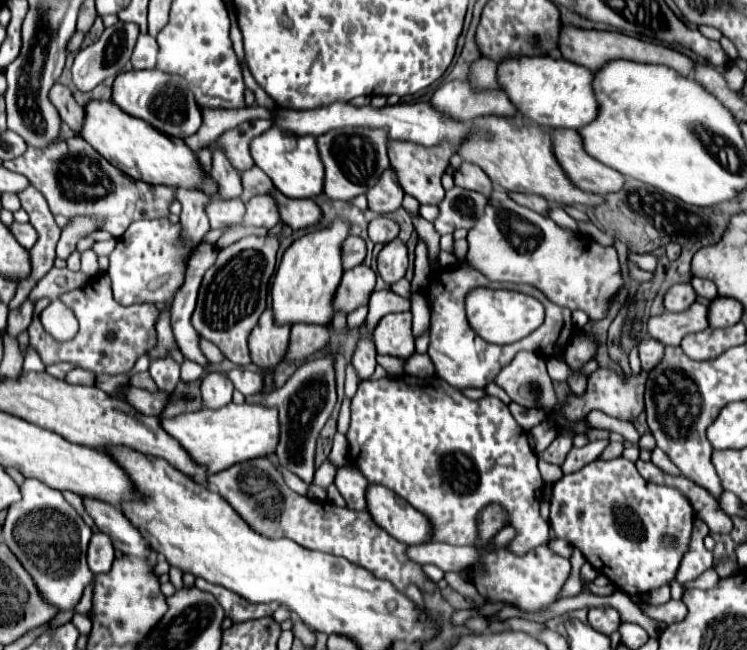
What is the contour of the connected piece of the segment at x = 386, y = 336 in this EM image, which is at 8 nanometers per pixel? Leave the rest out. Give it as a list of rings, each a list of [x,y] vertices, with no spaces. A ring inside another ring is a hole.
[[[390,313],[380,319],[374,329],[374,343],[380,355],[394,355],[408,359],[414,355],[412,313]]]

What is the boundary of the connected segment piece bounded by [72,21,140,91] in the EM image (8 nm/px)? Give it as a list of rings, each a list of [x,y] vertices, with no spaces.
[[[118,21],[116,25],[104,29],[102,37],[86,47],[86,49],[80,49],[76,53],[76,59],[74,59],[74,67],[72,67],[72,77],[74,77],[74,85],[80,89],[80,91],[90,91],[94,89],[98,83],[110,79],[110,77],[116,77],[118,73],[122,73],[126,67],[128,67],[128,61],[130,61],[130,55],[134,51],[134,45],[136,45],[136,39],[138,39],[140,31],[138,31],[138,25],[136,23],[124,23],[124,21]]]

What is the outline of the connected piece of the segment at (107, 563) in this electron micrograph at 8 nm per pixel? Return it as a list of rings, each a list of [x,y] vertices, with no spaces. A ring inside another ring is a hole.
[[[94,533],[90,539],[88,547],[88,565],[94,575],[98,573],[108,573],[114,561],[114,547],[108,535],[104,533]]]

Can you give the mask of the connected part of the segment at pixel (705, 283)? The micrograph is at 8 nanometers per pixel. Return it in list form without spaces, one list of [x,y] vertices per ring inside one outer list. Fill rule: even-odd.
[[[692,277],[692,287],[694,291],[700,295],[700,297],[706,297],[706,299],[716,299],[718,293],[716,293],[716,285],[710,281],[710,279],[700,279],[700,277]]]

